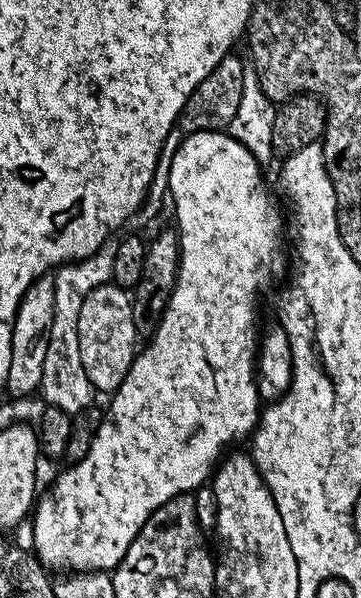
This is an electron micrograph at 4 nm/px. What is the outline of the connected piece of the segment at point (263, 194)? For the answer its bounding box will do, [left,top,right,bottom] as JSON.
[30,131,284,573]

